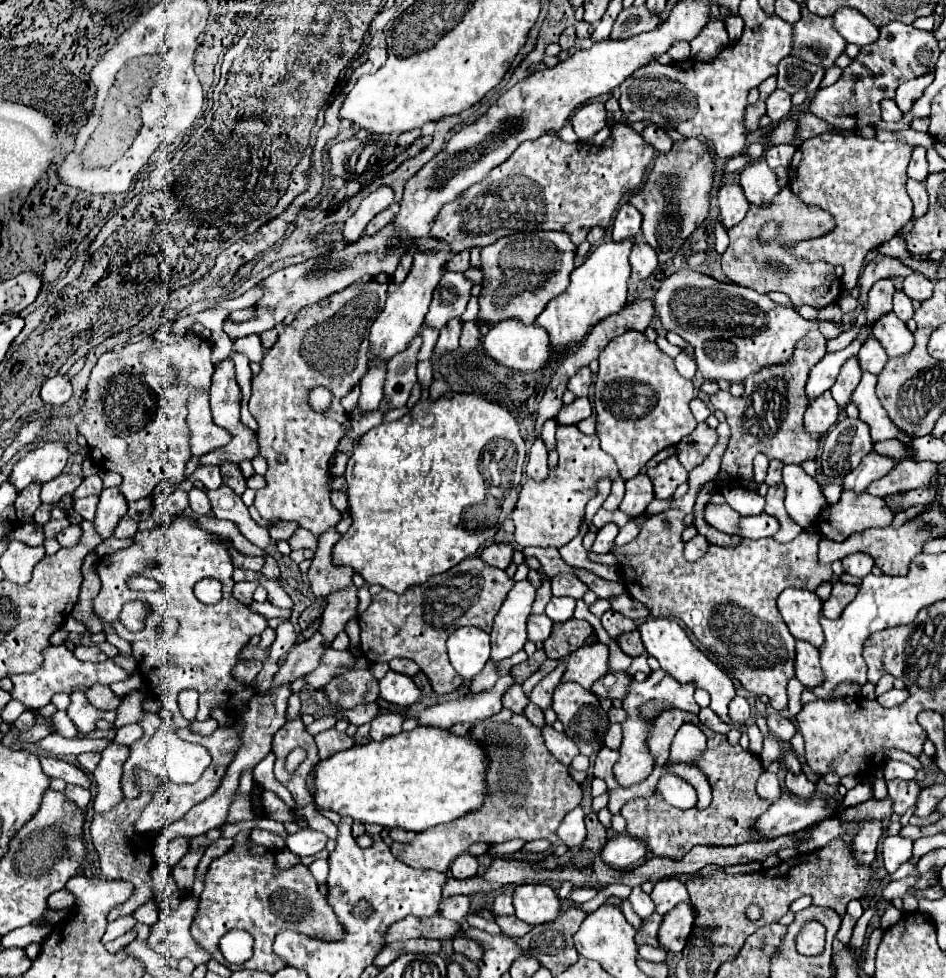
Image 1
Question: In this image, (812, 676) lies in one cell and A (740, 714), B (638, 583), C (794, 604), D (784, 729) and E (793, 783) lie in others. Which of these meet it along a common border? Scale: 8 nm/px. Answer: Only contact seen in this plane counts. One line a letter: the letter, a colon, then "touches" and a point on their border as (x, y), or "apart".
A: apart
B: touches (794, 657)
C: touches (807, 641)
D: apart
E: apart

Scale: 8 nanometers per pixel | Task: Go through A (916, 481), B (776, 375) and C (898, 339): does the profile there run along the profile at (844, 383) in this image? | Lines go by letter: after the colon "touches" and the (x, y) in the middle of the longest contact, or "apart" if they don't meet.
A: apart
B: apart
C: apart

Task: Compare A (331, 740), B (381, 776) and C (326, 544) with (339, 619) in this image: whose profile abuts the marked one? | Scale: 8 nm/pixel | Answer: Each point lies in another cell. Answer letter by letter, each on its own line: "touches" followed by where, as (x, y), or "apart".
A: apart
B: apart
C: touches (336, 591)

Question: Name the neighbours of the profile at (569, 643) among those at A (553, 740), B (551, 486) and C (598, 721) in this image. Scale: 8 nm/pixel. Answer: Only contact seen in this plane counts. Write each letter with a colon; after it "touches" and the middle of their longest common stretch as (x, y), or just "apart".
A: apart
B: apart
C: apart

